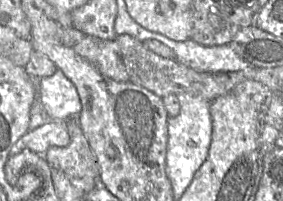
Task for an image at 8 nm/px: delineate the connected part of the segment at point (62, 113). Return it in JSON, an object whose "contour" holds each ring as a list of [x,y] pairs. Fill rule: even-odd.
{"contour":[[[59,68],[51,76],[38,80],[37,100],[53,120],[76,118],[81,111],[76,87]]]}

